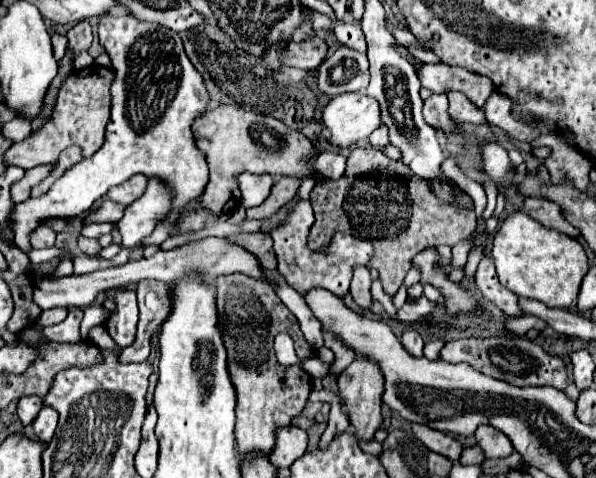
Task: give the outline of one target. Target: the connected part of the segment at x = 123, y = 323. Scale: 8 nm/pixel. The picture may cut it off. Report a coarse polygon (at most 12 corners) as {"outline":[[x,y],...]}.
{"outline":[[115,289],[117,309],[105,321],[123,349],[137,331],[135,289]]}

